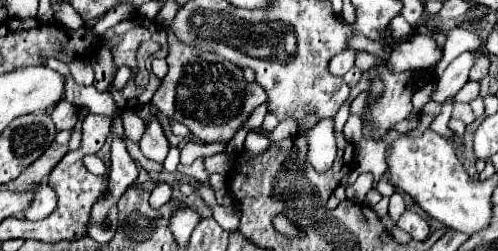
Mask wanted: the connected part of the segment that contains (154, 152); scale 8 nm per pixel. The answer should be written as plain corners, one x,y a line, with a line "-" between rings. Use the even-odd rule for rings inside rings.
148,113
148,115
144,115
144,119
148,119
148,123
146,123
146,131
138,143
140,151
144,153
144,157
162,163
168,155
168,149
170,149
168,139
164,135
164,129
162,129
160,121
156,119
156,115

